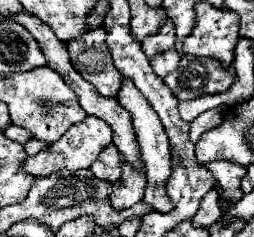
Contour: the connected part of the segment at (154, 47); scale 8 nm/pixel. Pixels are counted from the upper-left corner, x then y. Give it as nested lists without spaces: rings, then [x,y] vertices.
[[[170,20],[164,22],[160,32],[156,32],[154,36],[146,36],[146,40],[142,40],[142,50],[148,60],[152,60],[156,54],[170,50],[172,46],[174,46],[174,24]]]

